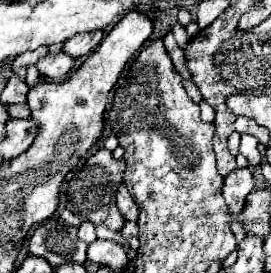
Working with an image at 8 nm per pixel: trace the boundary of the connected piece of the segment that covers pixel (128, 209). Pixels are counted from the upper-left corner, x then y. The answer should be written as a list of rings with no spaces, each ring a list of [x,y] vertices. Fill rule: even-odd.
[[[120,183],[120,187],[118,187],[116,203],[118,203],[118,209],[120,209],[120,213],[122,213],[122,217],[126,221],[136,221],[138,219],[138,207],[132,201],[132,197],[130,197],[130,193],[128,193],[128,189],[126,189],[124,183]]]

